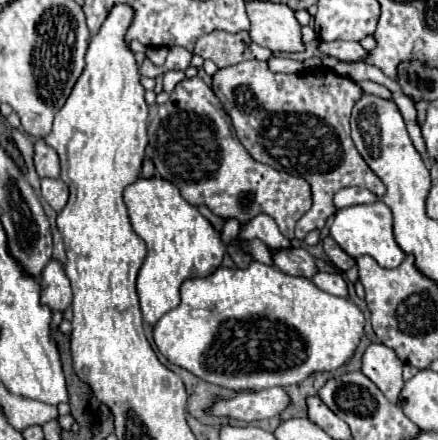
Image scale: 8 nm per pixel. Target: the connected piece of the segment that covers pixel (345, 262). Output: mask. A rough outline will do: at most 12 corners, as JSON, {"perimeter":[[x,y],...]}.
{"perimeter":[[322,240],[324,252],[342,272],[354,266],[354,258],[334,242]]}

